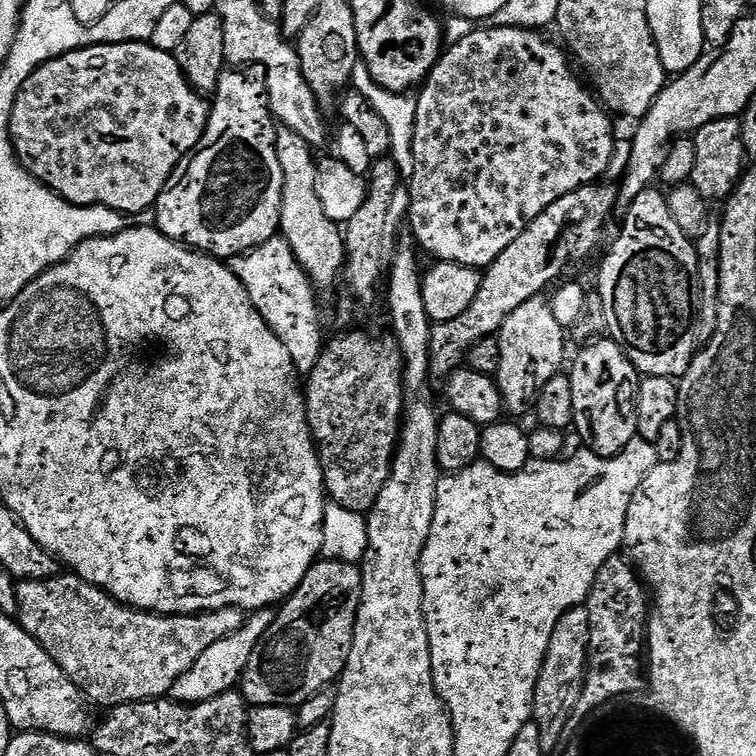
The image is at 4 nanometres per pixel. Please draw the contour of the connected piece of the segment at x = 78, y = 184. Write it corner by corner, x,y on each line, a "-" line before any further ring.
151,42
91,44
88,48
75,48
73,52
67,52
64,56
47,60
41,68
34,70
34,74
30,74
30,78
26,78
22,90
16,95
12,125
8,127
8,132
12,136
12,147
16,149
16,155
19,156
24,169
42,181
51,192
58,193
63,200
69,200
83,208
101,204
110,210
133,214
132,212
144,212
147,208
149,211
168,187
177,169
195,152
208,125
209,111
209,101
193,88
183,70
179,68
173,53
158,50

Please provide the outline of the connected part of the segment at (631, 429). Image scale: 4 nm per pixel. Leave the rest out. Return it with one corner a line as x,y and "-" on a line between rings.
611,338
589,342
579,349
576,361
572,364
570,375
574,386
574,432
580,435
585,449
598,456
613,457
623,452
631,440
637,439
638,433
638,390
642,379
627,352

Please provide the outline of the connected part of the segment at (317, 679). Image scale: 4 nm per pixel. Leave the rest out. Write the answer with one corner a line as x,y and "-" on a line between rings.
319,559
302,578
292,595
279,605
276,621
260,640
250,662
240,679
239,691
252,706
286,706
293,710
302,702
314,698
314,694
331,689
339,681
348,661
354,642
354,628
358,618
358,606
362,602
364,573
360,564

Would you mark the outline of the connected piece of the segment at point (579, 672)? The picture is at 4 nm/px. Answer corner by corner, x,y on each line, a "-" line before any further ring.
584,606
571,608
569,612
562,614
562,618
558,618
558,626
554,626
554,634
550,634
550,646
546,650
546,658
542,662
542,670
534,686
532,720
540,727
545,753
552,754
556,747
557,751
565,739
567,720
578,703
579,695
582,694
584,675
588,671
588,646
590,614

